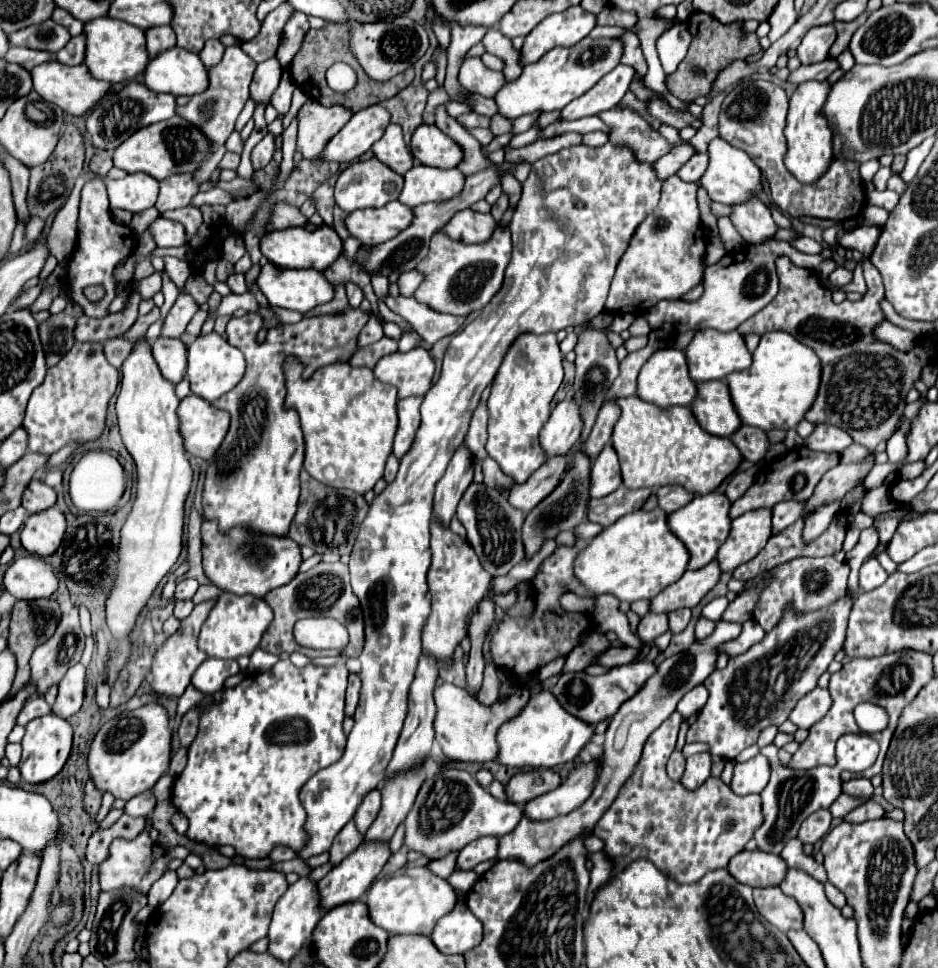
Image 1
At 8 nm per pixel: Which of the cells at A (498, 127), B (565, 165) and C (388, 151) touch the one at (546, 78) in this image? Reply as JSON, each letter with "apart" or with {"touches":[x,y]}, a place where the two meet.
{"A":{"touches":[504,116]},"B":"apart","C":"apart"}

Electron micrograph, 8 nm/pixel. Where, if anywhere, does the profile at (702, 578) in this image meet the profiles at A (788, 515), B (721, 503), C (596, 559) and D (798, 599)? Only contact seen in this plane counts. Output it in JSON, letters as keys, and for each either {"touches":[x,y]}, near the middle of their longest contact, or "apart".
{"A":"apart","B":{"touches":[701,567]},"C":{"touches":[669,584]},"D":"apart"}

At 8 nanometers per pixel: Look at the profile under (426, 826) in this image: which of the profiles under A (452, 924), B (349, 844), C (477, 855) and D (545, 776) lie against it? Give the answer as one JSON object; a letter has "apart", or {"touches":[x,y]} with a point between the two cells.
{"A":"apart","B":"apart","C":{"touches":[477,838]},"D":{"touches":[514,803]}}

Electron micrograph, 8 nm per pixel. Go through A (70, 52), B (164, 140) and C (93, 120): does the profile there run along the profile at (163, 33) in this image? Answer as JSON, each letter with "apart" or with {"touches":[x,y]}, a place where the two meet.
{"A":"apart","B":"apart","C":"apart"}

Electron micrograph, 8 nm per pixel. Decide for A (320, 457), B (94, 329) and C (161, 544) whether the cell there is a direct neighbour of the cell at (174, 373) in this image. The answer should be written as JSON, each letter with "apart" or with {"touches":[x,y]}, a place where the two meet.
{"A":"apart","B":"apart","C":{"touches":[158,367]}}

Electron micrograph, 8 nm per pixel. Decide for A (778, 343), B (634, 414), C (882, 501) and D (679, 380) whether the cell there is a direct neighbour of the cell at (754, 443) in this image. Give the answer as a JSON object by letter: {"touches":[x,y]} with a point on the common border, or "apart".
{"A":{"touches":[755,427]},"B":{"touches":[736,447]},"C":"apart","D":"apart"}

